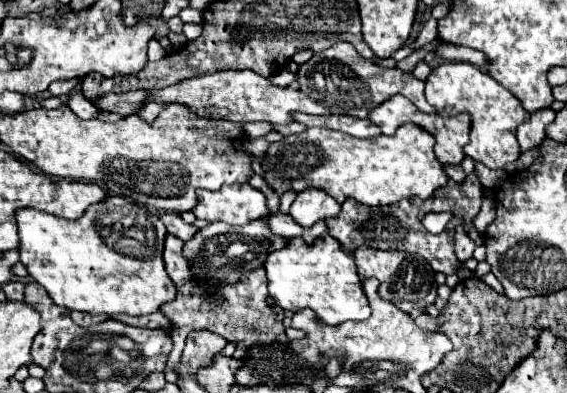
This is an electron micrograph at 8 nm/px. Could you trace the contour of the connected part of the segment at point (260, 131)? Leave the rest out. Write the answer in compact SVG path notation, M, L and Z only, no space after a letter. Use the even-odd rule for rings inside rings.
M244 123L244 131L248 137L264 137L274 131L274 127L270 123Z

